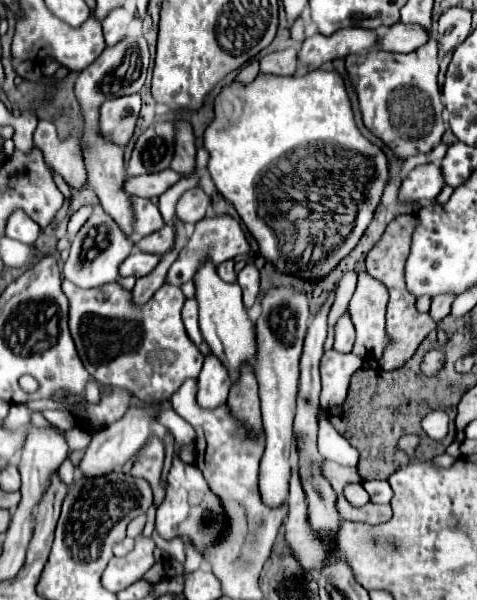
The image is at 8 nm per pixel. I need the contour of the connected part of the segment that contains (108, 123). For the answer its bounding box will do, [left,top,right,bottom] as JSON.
[100,94,140,146]

